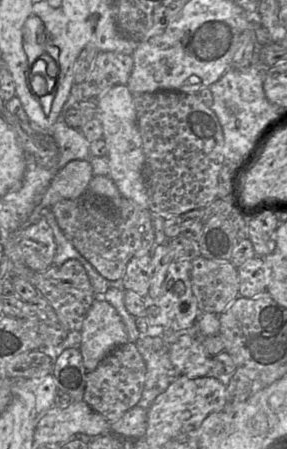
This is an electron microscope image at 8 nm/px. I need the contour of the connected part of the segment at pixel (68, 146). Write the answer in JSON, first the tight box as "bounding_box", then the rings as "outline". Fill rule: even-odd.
{"bounding_box":[51,82,90,168],"outline":[[[74,82],[68,99],[64,103],[56,122],[51,126],[51,134],[58,147],[58,168],[71,160],[90,159],[90,142],[74,128],[67,125],[65,115],[69,108],[78,103],[78,84]]]}

